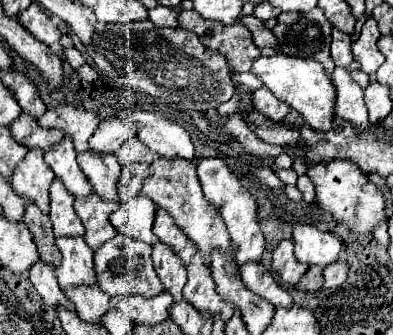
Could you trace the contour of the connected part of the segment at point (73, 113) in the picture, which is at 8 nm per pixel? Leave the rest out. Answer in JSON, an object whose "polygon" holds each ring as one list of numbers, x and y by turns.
{"polygon":[[73,105,51,107,43,113,43,117,39,117,41,127,47,127,47,129,57,127,57,129,63,129,65,135,71,135,77,153,83,153,89,149,87,141,95,133,99,123,101,119,97,113,91,113]]}

